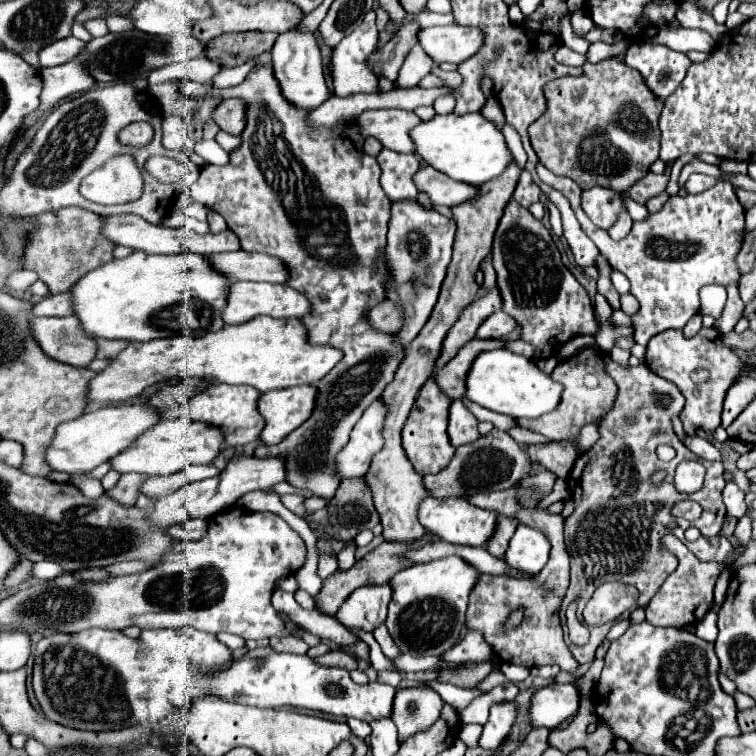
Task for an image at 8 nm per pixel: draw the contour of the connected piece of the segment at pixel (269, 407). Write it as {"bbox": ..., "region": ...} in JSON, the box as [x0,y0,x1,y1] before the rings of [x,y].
{"bbox":[258,385,316,445],"region":[[[298,385],[264,393],[258,399],[258,413],[266,425],[260,433],[260,443],[276,445],[296,427],[300,427],[312,413],[316,389],[312,385]]]}

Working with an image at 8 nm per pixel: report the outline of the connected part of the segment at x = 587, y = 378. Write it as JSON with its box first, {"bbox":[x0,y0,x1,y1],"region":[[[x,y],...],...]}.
{"bbox":[516,349,618,441],"region":[[[582,349],[576,357],[562,361],[552,371],[552,379],[562,385],[562,399],[558,407],[538,419],[516,419],[518,427],[540,433],[552,441],[572,439],[580,433],[586,423],[598,423],[598,419],[612,407],[612,401],[618,395],[616,383],[604,373],[604,365],[600,365],[600,353],[594,349]]]}

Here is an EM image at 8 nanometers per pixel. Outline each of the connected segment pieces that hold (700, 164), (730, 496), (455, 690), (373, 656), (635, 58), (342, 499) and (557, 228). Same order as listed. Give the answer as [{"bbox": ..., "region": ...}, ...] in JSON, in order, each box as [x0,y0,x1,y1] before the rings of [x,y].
[{"bbox":[678,159,734,189],"region":[[[694,159],[693,161],[685,165],[680,173],[678,179],[680,189],[684,188],[684,183],[687,181],[688,177],[693,173],[702,173],[713,177],[730,177],[734,175],[722,172],[718,166],[714,166],[698,159]]]},{"bbox":[722,483,745,518],"region":[[[727,483],[725,489],[722,492],[723,501],[727,509],[727,515],[740,518],[740,506],[741,502],[745,499],[745,493],[733,483]]]},{"bbox":[425,680,482,712],"region":[[[435,680],[426,681],[425,684],[432,687],[442,698],[442,700],[454,707],[457,712],[467,706],[467,702],[471,702],[476,695],[480,695],[482,691],[478,689],[464,689],[449,683],[440,683]]]},{"bbox":[358,633,394,671],"region":[[[358,633],[358,637],[362,637],[362,641],[366,641],[370,648],[370,663],[376,671],[394,671],[394,665],[381,651],[372,633]]]},{"bbox":[626,43,690,101],"region":[[[632,43],[626,51],[626,63],[640,71],[644,83],[660,101],[666,101],[680,87],[690,67],[684,53],[654,43]]]},{"bbox":[328,477,380,541],"region":[[[366,477],[342,479],[336,497],[328,505],[328,521],[334,539],[342,541],[354,539],[360,529],[374,529],[380,523]]]},{"bbox":[547,202,563,237],"region":[[[552,202],[548,203],[547,208],[550,214],[550,224],[552,233],[558,237],[561,237],[563,235],[563,227],[561,223],[560,212]]]}]

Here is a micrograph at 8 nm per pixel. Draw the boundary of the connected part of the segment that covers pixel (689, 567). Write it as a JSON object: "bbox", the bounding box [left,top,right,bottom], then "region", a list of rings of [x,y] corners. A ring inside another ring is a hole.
{"bbox":[646,515,750,627],"region":[[[748,515],[738,521],[734,537],[740,541],[740,545],[732,547],[732,553],[726,557],[726,561],[704,563],[704,561],[698,561],[678,538],[673,535],[665,535],[662,538],[662,544],[677,557],[680,565],[664,581],[664,585],[658,589],[658,593],[652,597],[652,601],[646,605],[646,621],[652,625],[660,625],[660,627],[682,627],[684,623],[700,621],[712,609],[712,589],[714,589],[714,583],[718,579],[718,573],[722,569],[726,569],[726,565],[736,561],[748,547],[748,541],[750,541],[750,519],[748,519]],[[708,585],[712,585],[712,587],[708,587]]]}

